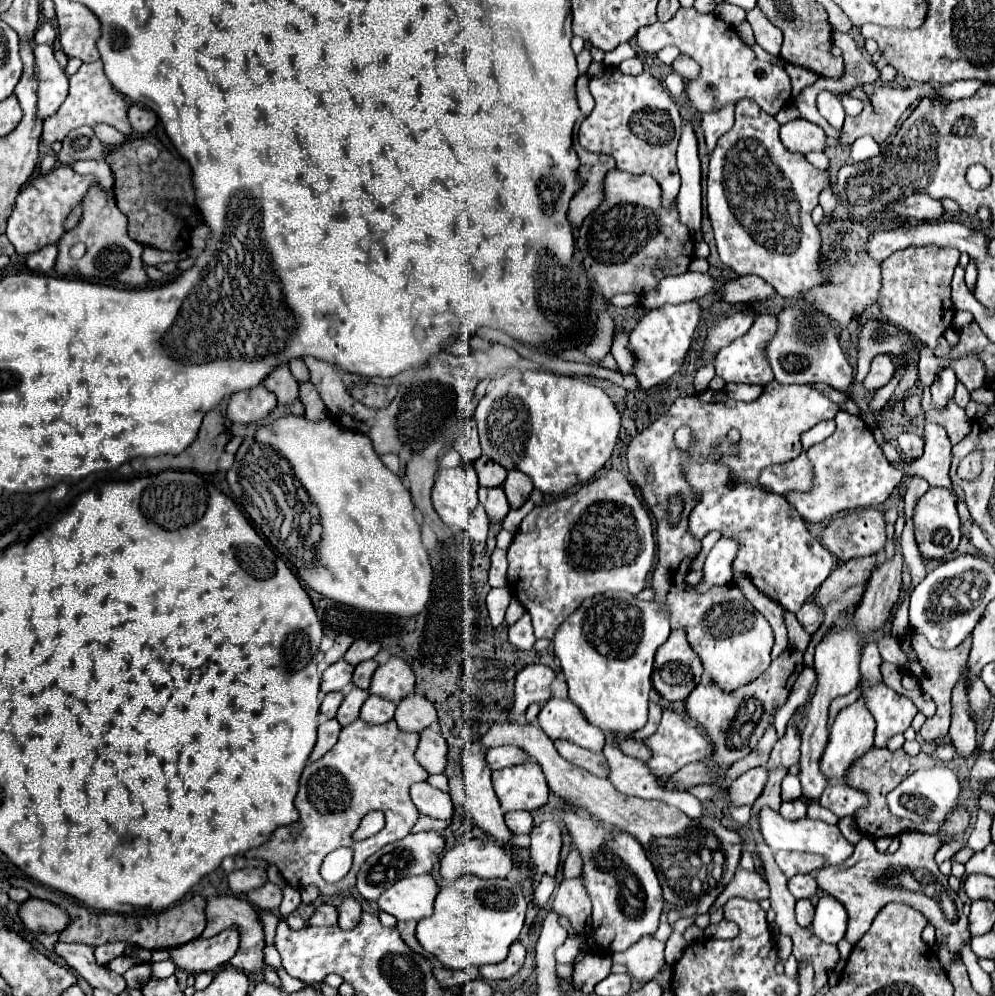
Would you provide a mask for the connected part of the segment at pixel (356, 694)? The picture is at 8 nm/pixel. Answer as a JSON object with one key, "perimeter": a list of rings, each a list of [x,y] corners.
{"perimeter":[[[353,687],[353,689],[345,695],[345,699],[343,699],[343,703],[341,703],[335,719],[337,719],[343,727],[349,725],[349,723],[353,723],[355,719],[359,719],[359,709],[361,709],[361,705],[365,703],[367,697],[369,697],[369,691],[363,691],[363,689]]]}

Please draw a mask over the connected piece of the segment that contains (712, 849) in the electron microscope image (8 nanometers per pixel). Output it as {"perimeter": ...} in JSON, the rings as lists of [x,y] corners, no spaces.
{"perimeter":[[[497,721],[491,725],[491,729],[481,737],[483,745],[499,747],[499,745],[521,745],[543,769],[547,783],[551,791],[555,791],[559,797],[575,803],[579,809],[589,811],[593,817],[601,819],[605,825],[619,827],[621,831],[627,831],[633,835],[643,849],[647,851],[649,861],[653,863],[653,869],[657,873],[657,879],[663,889],[663,897],[673,907],[695,907],[695,915],[707,913],[717,897],[723,893],[723,889],[733,879],[739,859],[743,853],[741,837],[739,833],[723,827],[717,819],[703,815],[699,819],[687,817],[677,807],[665,805],[661,801],[651,799],[639,799],[639,797],[627,797],[619,793],[609,779],[601,779],[585,771],[583,767],[577,767],[569,761],[565,761],[553,741],[533,723],[517,723],[517,721]]]}

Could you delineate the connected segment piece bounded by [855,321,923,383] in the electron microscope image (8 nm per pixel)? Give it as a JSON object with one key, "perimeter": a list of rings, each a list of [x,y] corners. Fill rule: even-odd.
{"perimeter":[[[867,321],[859,333],[859,359],[857,359],[857,375],[855,381],[861,383],[869,373],[871,359],[875,355],[887,353],[893,357],[901,357],[907,353],[919,353],[921,341],[917,341],[911,333],[905,333],[901,327]]]}

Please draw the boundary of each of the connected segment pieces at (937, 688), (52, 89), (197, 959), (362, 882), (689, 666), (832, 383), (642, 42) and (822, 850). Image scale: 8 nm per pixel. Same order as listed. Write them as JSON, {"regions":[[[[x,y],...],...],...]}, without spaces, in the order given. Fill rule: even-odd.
{"regions":[[[[907,633],[903,639],[901,639],[901,647],[909,653],[909,673],[919,679],[919,685],[925,693],[929,693],[937,705],[937,713],[927,719],[919,731],[919,735],[925,739],[925,741],[935,741],[939,737],[945,737],[947,731],[949,731],[949,719],[951,719],[951,691],[953,691],[953,685],[959,681],[959,677],[963,675],[965,671],[965,661],[967,661],[967,653],[969,653],[969,645],[971,645],[971,637],[967,637],[961,647],[957,649],[951,649],[951,651],[943,651],[943,649],[933,649],[921,635],[917,633]]],[[[37,45],[35,53],[35,77],[39,79],[37,89],[37,117],[51,117],[67,97],[67,77],[65,71],[53,57],[49,45]]],[[[225,929],[211,939],[193,939],[171,953],[171,961],[187,973],[215,971],[223,967],[239,949],[239,933],[235,929]]],[[[435,831],[425,833],[409,833],[409,837],[385,845],[381,851],[377,851],[373,857],[369,857],[357,875],[357,889],[367,901],[377,901],[377,897],[389,889],[399,879],[411,877],[411,875],[423,875],[429,873],[439,853],[445,849],[445,839]]],[[[671,631],[669,639],[655,653],[653,687],[667,701],[683,701],[697,687],[701,677],[703,677],[703,665],[701,665],[697,653],[693,653],[689,643],[685,641],[685,631]]],[[[795,303],[783,309],[779,315],[779,331],[767,345],[767,359],[779,383],[827,383],[833,389],[845,391],[853,383],[853,367],[845,359],[839,339],[833,333],[833,323],[821,311]]],[[[681,7],[667,23],[655,23],[639,29],[635,39],[647,55],[655,55],[659,49],[675,45],[683,55],[689,55],[701,65],[701,77],[687,83],[689,99],[695,111],[709,113],[709,109],[719,109],[725,103],[737,103],[739,99],[749,97],[761,105],[765,113],[775,115],[791,97],[791,81],[785,69],[759,61],[751,47],[741,41],[737,31],[713,13],[699,13],[693,7]]],[[[761,809],[759,825],[761,825],[761,835],[763,835],[765,843],[773,849],[773,853],[779,849],[799,851],[799,853],[817,853],[825,859],[825,867],[839,865],[853,855],[853,845],[843,837],[843,833],[839,831],[837,825],[829,825],[829,823],[809,819],[809,817],[803,817],[801,821],[785,821],[779,813],[775,813],[771,809]]]]}

